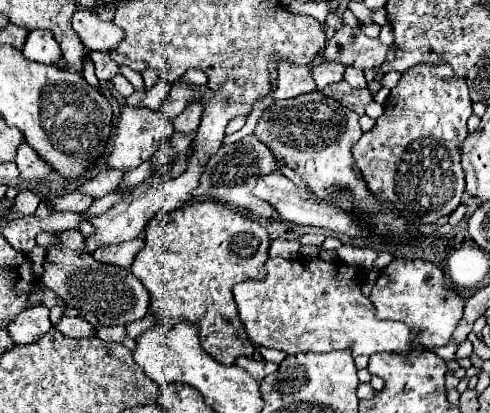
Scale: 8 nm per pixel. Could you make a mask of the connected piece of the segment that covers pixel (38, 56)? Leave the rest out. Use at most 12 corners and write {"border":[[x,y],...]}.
{"border":[[32,30],[22,54],[58,64],[60,46],[48,30]]}

